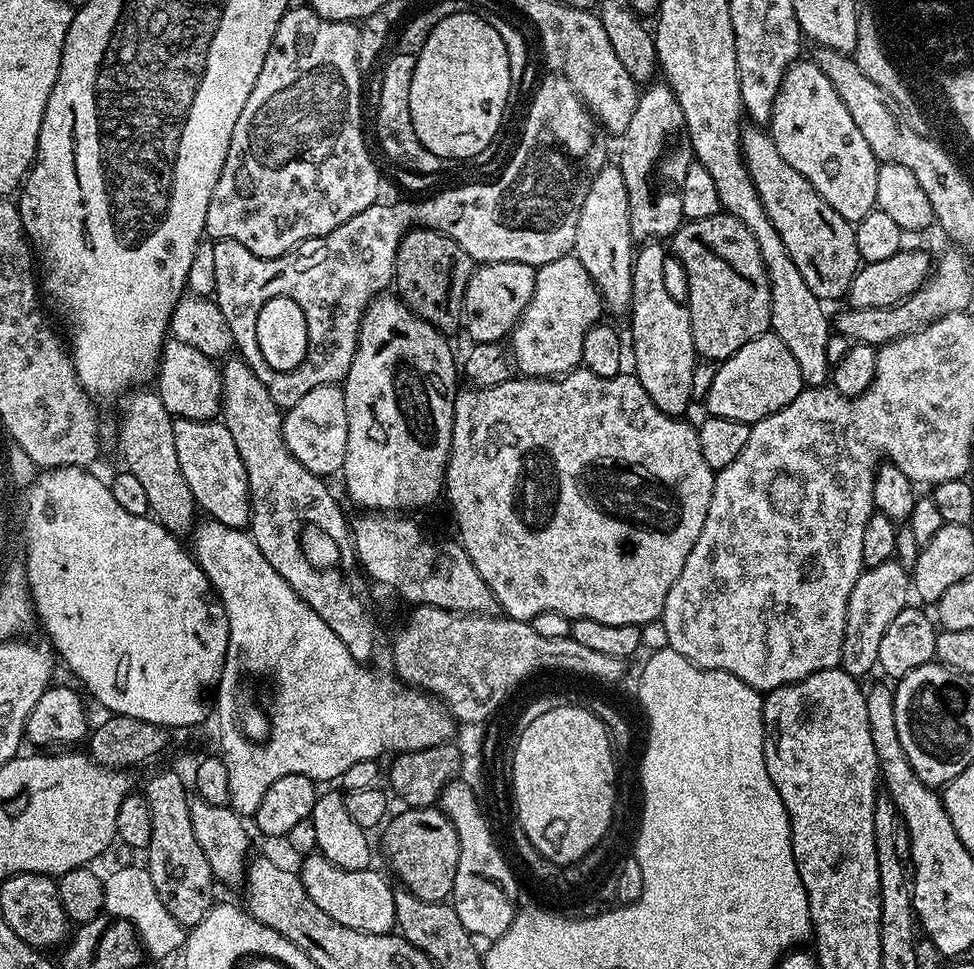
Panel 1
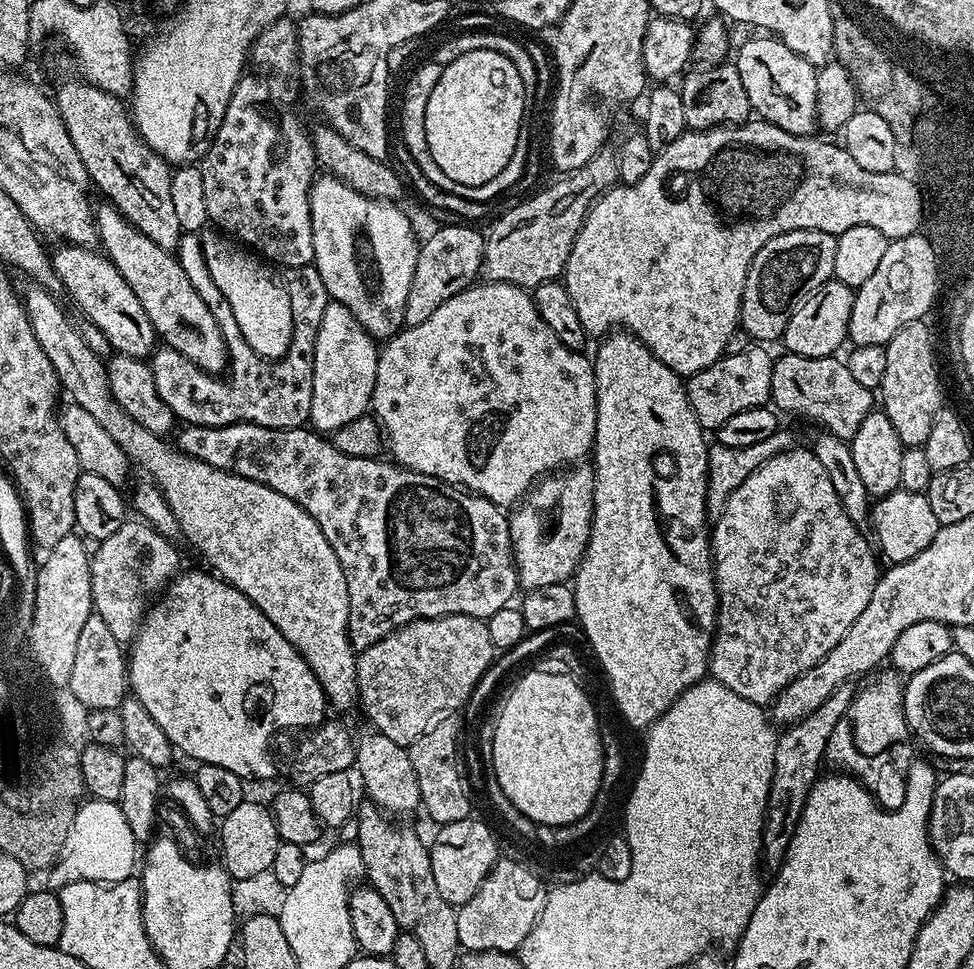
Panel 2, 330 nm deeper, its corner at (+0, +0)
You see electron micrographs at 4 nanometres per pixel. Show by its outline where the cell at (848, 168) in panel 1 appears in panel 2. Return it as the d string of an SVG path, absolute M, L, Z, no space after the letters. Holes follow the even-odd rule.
M756 34L753 40L746 41L734 63L738 74L742 74L742 86L746 86L752 111L759 119L795 136L810 136L817 131L817 65L806 62L790 46L768 34Z

